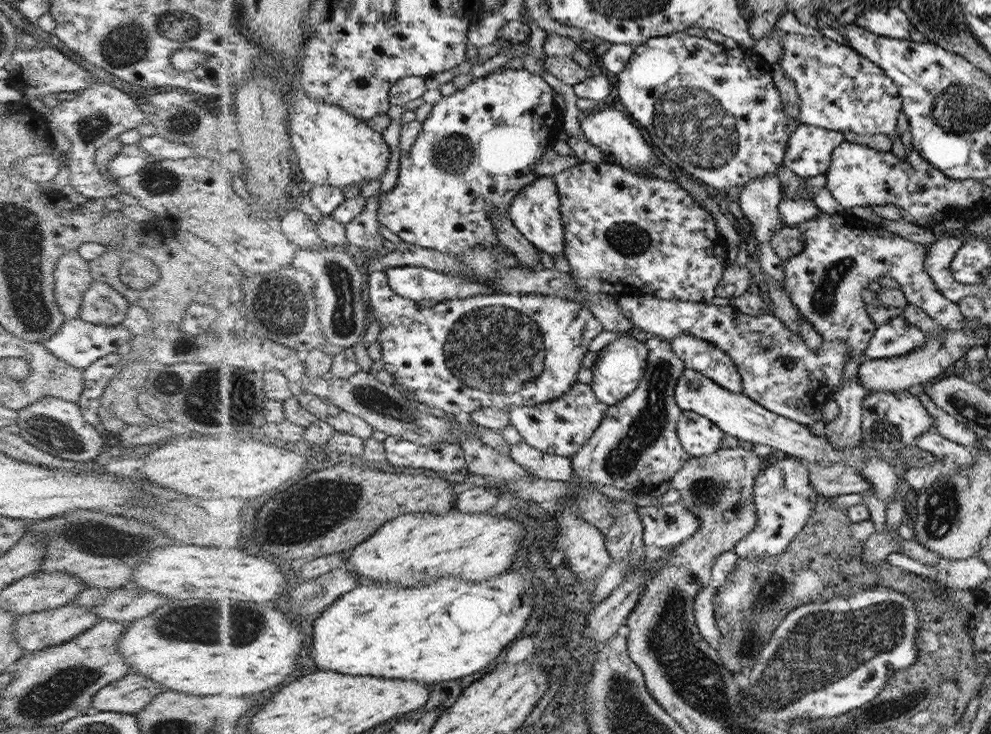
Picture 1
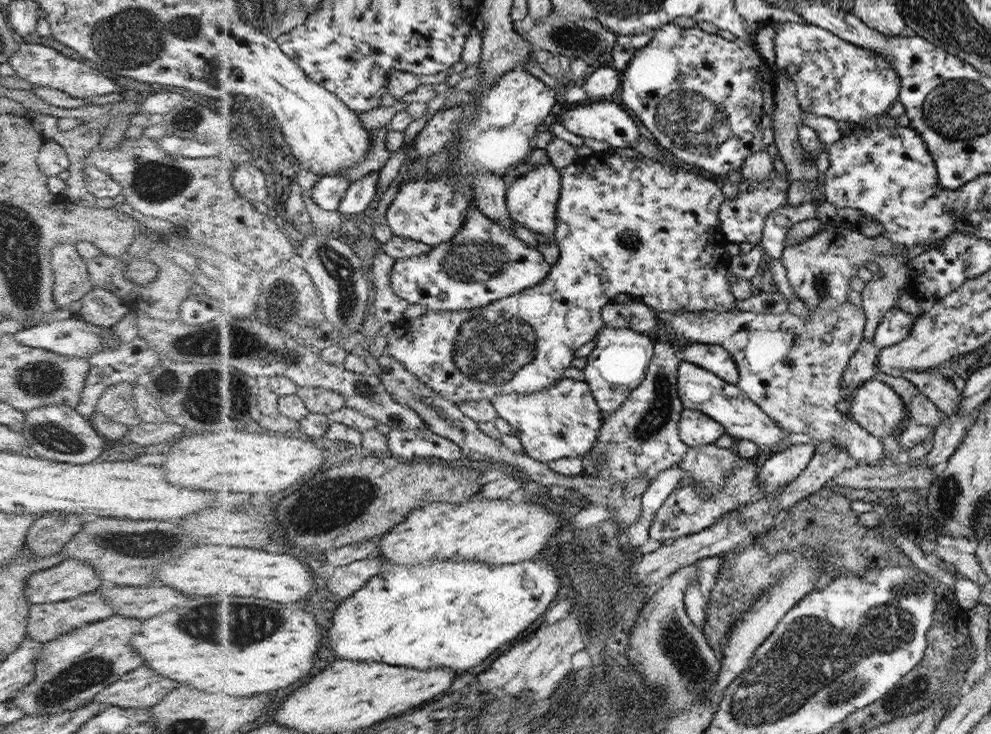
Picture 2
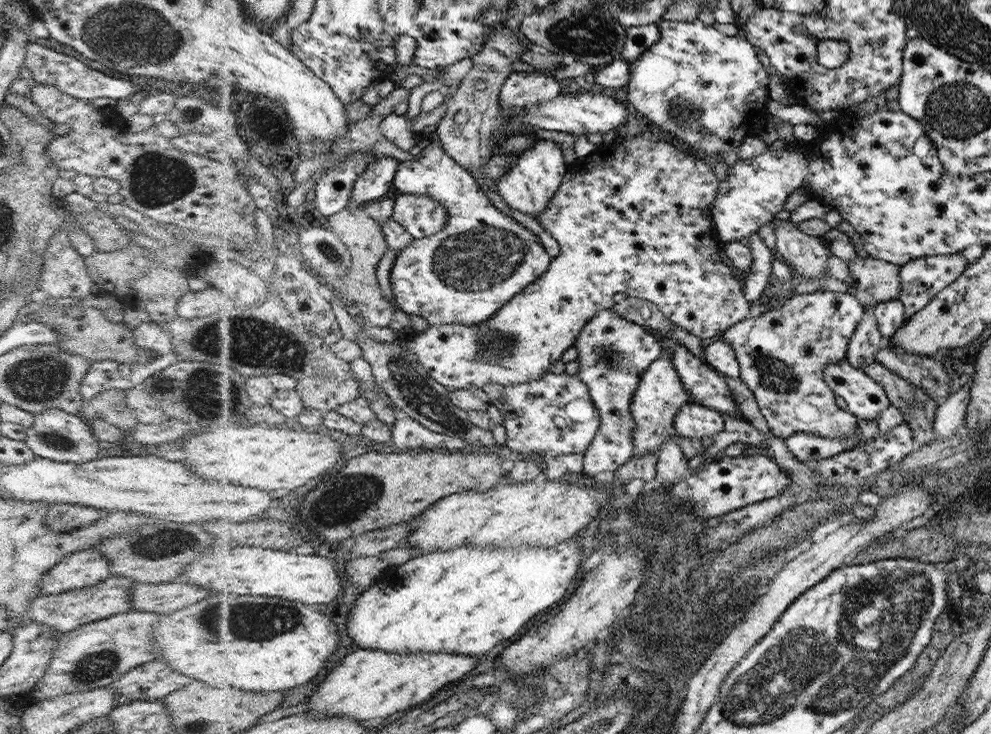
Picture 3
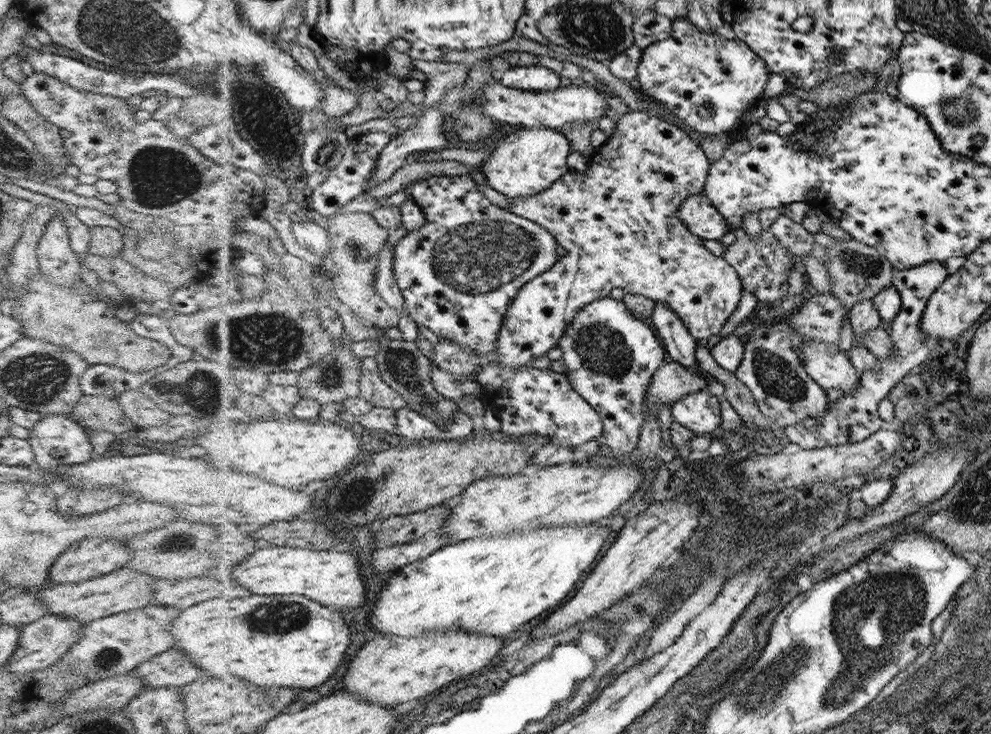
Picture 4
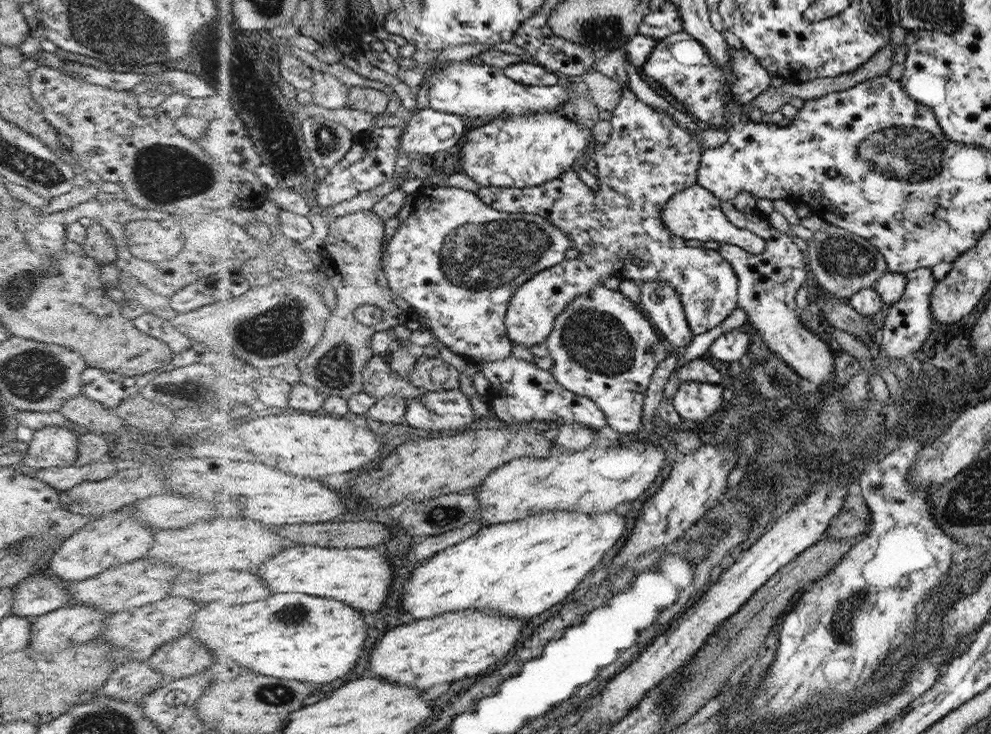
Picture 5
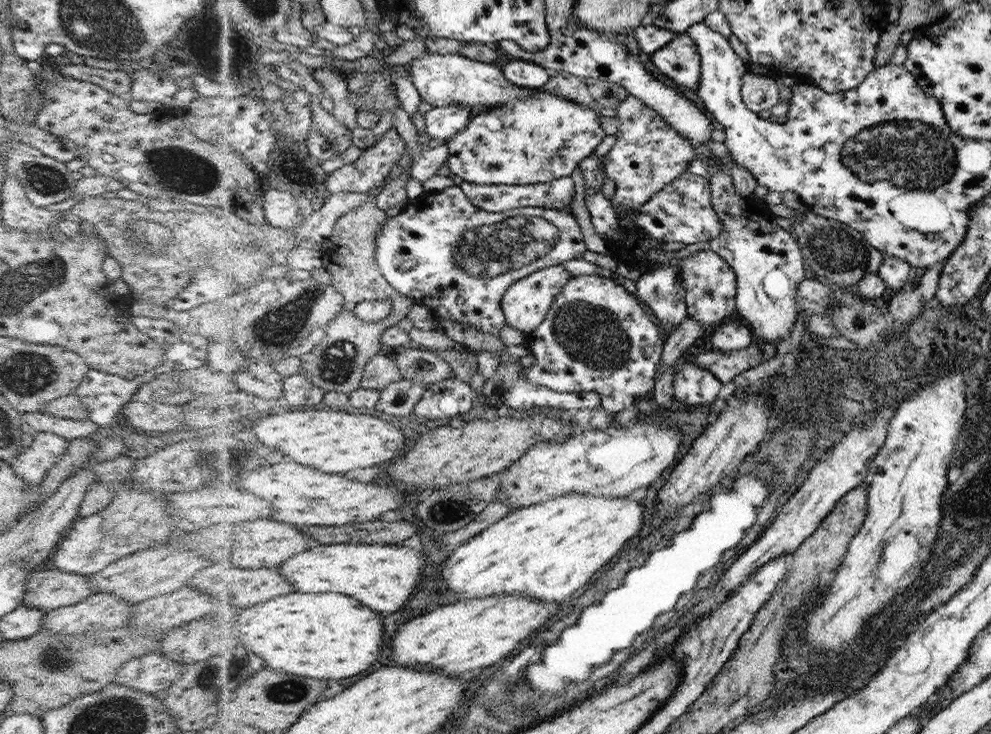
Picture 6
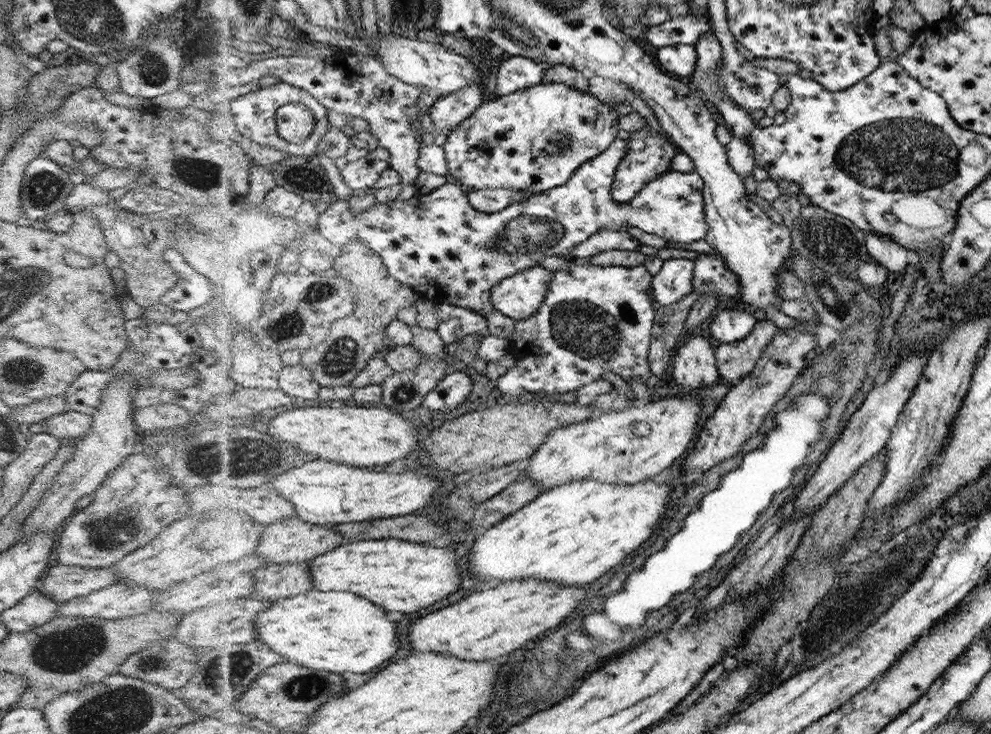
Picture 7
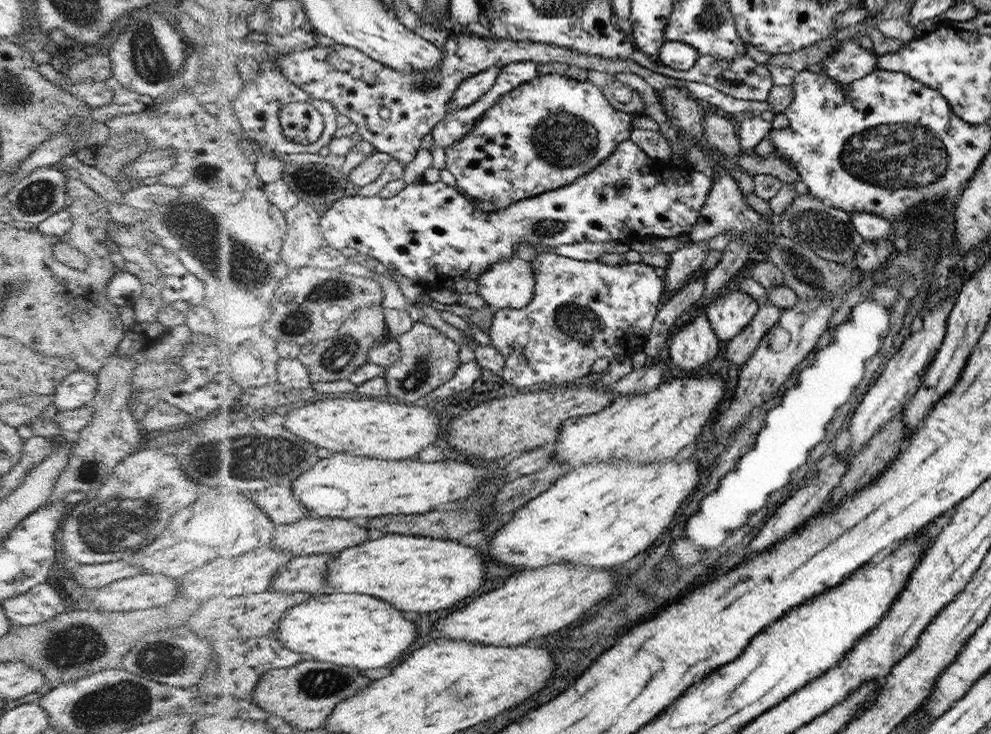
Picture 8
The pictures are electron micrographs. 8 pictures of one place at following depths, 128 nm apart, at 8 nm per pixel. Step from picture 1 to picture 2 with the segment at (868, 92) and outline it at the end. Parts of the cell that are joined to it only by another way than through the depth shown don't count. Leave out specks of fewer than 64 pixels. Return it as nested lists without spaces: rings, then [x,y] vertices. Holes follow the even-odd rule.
[[[790,21],[776,23],[774,42],[775,66],[778,71],[782,71],[795,82],[802,114],[828,117],[836,122],[843,120],[849,122],[853,129],[862,129],[872,116],[888,113],[890,105],[902,90],[899,73],[892,67],[887,57],[863,45],[844,40],[843,37],[836,36],[835,33],[819,25]]]

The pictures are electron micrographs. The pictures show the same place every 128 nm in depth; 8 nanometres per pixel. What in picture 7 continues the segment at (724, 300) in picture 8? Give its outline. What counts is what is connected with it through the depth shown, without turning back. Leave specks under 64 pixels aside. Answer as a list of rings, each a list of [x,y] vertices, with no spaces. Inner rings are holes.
[[[720,310],[714,320],[708,322],[709,332],[713,340],[720,344],[736,343],[747,338],[757,324],[754,314],[744,310]]]

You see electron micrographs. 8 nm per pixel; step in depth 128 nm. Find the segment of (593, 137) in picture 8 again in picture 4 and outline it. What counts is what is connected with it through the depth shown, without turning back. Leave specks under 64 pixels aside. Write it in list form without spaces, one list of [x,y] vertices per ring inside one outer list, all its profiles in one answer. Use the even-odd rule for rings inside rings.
[[[511,126],[514,132],[502,132],[495,140],[488,144],[492,145],[492,151],[488,159],[482,163],[480,173],[486,177],[486,183],[493,190],[506,196],[507,199],[527,198],[536,196],[547,191],[552,184],[570,171],[567,164],[568,155],[574,150],[571,140],[564,135],[562,129],[544,127]]]

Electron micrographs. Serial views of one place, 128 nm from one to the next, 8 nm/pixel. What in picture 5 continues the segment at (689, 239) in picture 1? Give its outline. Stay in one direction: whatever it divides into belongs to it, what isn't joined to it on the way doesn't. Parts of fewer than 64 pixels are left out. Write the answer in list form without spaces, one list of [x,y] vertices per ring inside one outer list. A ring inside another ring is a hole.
[[[630,86],[623,89],[622,101],[616,105],[616,108],[611,112],[612,118],[610,122],[612,124],[612,130],[609,140],[599,145],[594,154],[596,161],[596,167],[598,169],[597,188],[592,189],[588,187],[588,184],[580,178],[578,172],[568,172],[565,175],[561,175],[555,180],[549,183],[544,183],[540,186],[532,188],[524,188],[522,190],[518,188],[498,188],[496,186],[480,186],[474,193],[484,205],[490,205],[491,208],[498,209],[499,212],[506,213],[524,213],[524,214],[537,214],[540,217],[546,217],[552,224],[557,225],[560,229],[563,229],[565,233],[573,241],[573,248],[578,249],[581,255],[576,260],[566,260],[564,263],[556,264],[555,267],[544,269],[541,272],[536,273],[530,280],[527,280],[523,286],[519,287],[519,290],[515,291],[512,295],[511,302],[508,304],[508,310],[506,314],[506,326],[507,335],[510,337],[512,344],[522,344],[526,348],[530,348],[534,345],[545,343],[548,335],[554,331],[555,320],[558,319],[559,314],[564,312],[564,307],[571,306],[572,302],[575,302],[576,298],[580,295],[591,294],[592,290],[595,290],[596,286],[604,284],[605,277],[618,277],[620,279],[626,279],[636,283],[639,287],[642,287],[644,283],[652,282],[652,279],[658,279],[658,281],[668,281],[668,284],[672,285],[672,288],[676,289],[679,293],[680,300],[683,301],[683,307],[686,309],[687,321],[690,322],[691,332],[693,334],[702,334],[704,332],[711,331],[715,327],[723,324],[727,321],[728,316],[731,316],[732,312],[739,306],[738,292],[739,292],[739,277],[732,268],[731,263],[726,260],[721,254],[718,254],[717,250],[708,250],[705,247],[700,248],[686,248],[686,244],[682,242],[682,237],[676,236],[672,233],[668,226],[663,223],[662,211],[672,196],[678,195],[686,188],[691,188],[694,184],[698,183],[698,171],[702,164],[704,149],[694,141],[693,136],[689,135],[684,129],[674,123],[672,116],[666,115],[666,113],[658,112],[655,108],[644,103],[631,91]]]

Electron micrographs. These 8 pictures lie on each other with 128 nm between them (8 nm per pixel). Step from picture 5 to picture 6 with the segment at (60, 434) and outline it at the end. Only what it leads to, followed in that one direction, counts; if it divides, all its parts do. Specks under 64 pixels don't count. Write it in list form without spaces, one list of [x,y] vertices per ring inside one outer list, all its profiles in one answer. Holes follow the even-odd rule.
[[[33,432],[32,444],[10,463],[12,471],[32,488],[42,482],[46,472],[68,451],[68,442],[52,432]]]

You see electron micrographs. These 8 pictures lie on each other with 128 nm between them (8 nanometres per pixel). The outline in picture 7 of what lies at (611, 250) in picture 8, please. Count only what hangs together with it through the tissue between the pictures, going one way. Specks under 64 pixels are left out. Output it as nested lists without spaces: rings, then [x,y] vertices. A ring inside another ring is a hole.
[[[600,230],[592,235],[591,239],[576,247],[569,257],[575,261],[585,261],[590,256],[595,256],[600,252],[610,250],[637,251],[639,246],[639,242],[627,232]]]

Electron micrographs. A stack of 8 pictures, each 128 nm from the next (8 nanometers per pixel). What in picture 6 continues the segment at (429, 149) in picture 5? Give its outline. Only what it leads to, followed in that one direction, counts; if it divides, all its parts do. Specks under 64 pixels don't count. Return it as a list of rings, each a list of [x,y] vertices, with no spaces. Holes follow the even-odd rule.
[[[464,103],[441,107],[433,106],[425,114],[426,133],[432,138],[439,138],[448,144],[456,138],[456,135],[468,128],[470,118],[475,112],[474,108]]]

